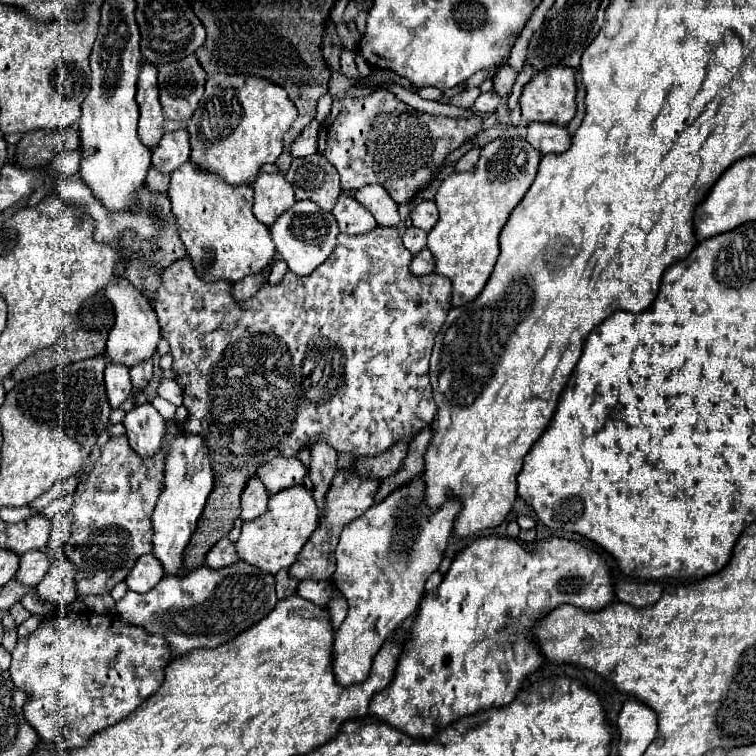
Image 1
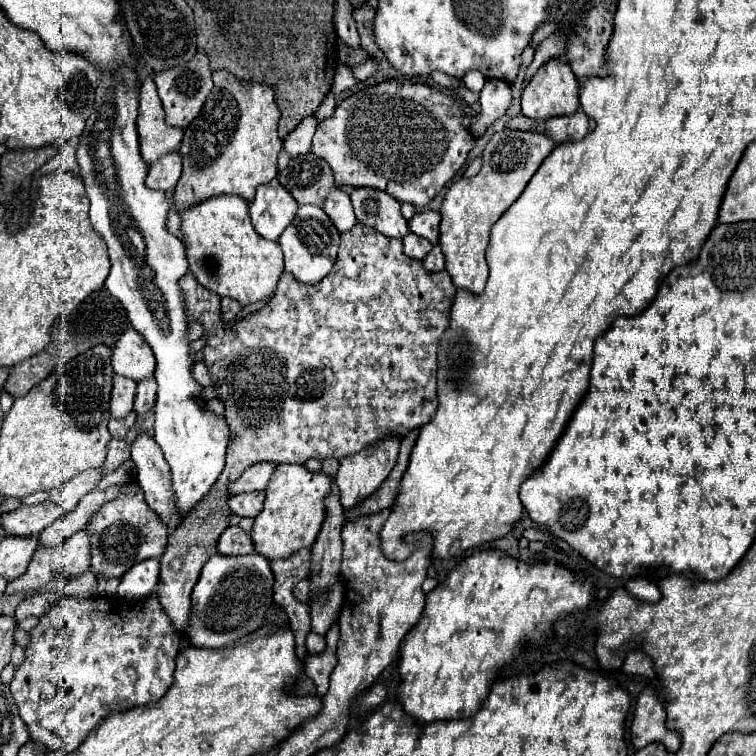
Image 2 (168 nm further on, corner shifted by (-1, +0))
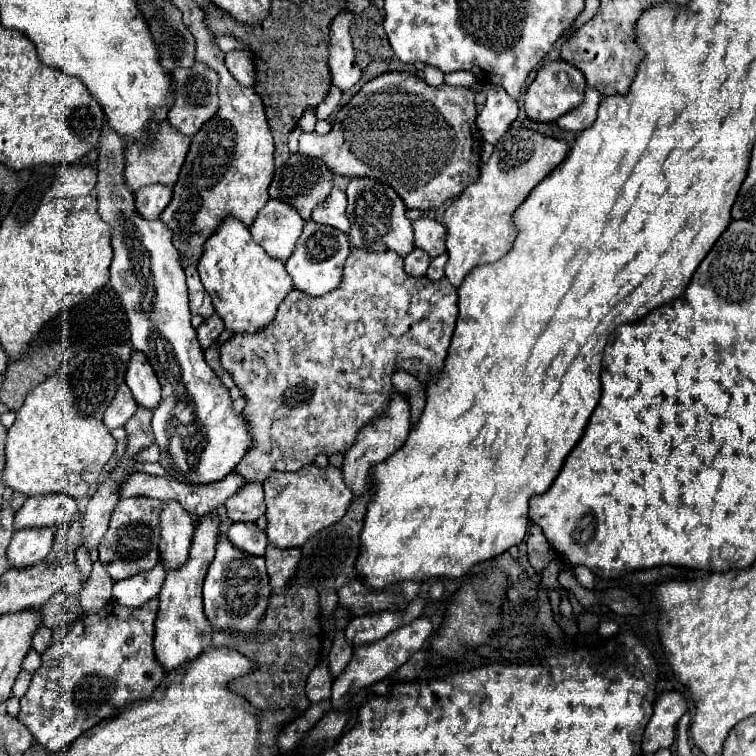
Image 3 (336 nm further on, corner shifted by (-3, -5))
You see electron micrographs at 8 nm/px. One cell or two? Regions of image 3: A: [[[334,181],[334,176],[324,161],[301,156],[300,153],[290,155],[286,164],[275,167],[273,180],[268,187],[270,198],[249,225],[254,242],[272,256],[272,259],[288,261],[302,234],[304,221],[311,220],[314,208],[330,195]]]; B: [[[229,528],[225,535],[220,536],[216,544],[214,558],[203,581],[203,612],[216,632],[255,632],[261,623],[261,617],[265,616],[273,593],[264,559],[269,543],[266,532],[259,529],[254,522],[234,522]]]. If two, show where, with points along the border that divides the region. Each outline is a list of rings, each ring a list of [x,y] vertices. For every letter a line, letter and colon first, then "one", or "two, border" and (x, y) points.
A: two, border (270, 198), (279, 199), (291, 205), (305, 220)
B: two, border (225, 535), (239, 549), (248, 554), (263, 557)

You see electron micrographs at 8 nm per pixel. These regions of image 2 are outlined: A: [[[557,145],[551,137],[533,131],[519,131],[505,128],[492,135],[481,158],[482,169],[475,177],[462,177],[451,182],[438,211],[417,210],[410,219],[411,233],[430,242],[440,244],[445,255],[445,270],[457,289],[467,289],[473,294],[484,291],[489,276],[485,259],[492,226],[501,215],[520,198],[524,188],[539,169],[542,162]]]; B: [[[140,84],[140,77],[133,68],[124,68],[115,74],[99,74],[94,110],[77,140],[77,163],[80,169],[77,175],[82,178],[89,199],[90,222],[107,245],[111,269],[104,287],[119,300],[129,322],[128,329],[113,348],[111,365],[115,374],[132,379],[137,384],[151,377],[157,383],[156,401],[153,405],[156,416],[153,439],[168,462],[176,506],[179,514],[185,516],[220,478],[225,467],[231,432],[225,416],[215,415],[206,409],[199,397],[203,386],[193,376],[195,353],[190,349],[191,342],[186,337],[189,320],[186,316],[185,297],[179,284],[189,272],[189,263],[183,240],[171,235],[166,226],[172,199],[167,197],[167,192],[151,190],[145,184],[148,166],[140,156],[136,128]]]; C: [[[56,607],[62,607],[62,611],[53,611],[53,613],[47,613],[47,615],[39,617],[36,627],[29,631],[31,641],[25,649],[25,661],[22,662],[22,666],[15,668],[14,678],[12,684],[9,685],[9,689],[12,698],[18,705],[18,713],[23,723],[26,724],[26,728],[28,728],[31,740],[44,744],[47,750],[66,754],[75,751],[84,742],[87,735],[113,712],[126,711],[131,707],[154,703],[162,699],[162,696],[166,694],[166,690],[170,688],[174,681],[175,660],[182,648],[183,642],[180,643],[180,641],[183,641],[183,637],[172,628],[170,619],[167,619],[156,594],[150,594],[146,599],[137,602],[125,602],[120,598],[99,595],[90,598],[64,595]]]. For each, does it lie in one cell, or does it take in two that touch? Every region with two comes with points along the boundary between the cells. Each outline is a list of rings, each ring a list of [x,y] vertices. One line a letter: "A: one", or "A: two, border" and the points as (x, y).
A: two, border (439, 211), (438, 227), (439, 243)
B: two, border (129, 326), (141, 336), (155, 358), (153, 376)
C: one

